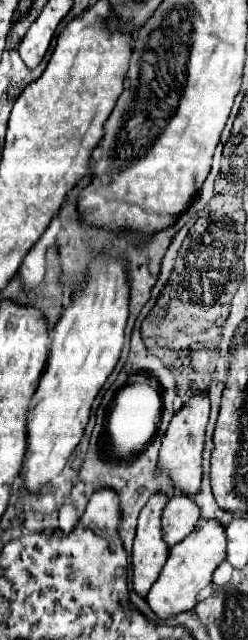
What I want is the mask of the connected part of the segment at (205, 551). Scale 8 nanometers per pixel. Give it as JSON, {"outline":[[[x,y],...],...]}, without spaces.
{"outline":[[[199,520],[195,530],[181,540],[179,544],[175,544],[173,548],[169,548],[169,556],[167,562],[157,578],[157,582],[151,586],[149,594],[147,594],[147,604],[151,606],[151,610],[161,618],[167,620],[171,616],[177,616],[181,612],[193,610],[195,608],[195,598],[197,594],[211,584],[211,576],[215,572],[215,568],[225,560],[225,528],[217,522],[217,520]]]}

